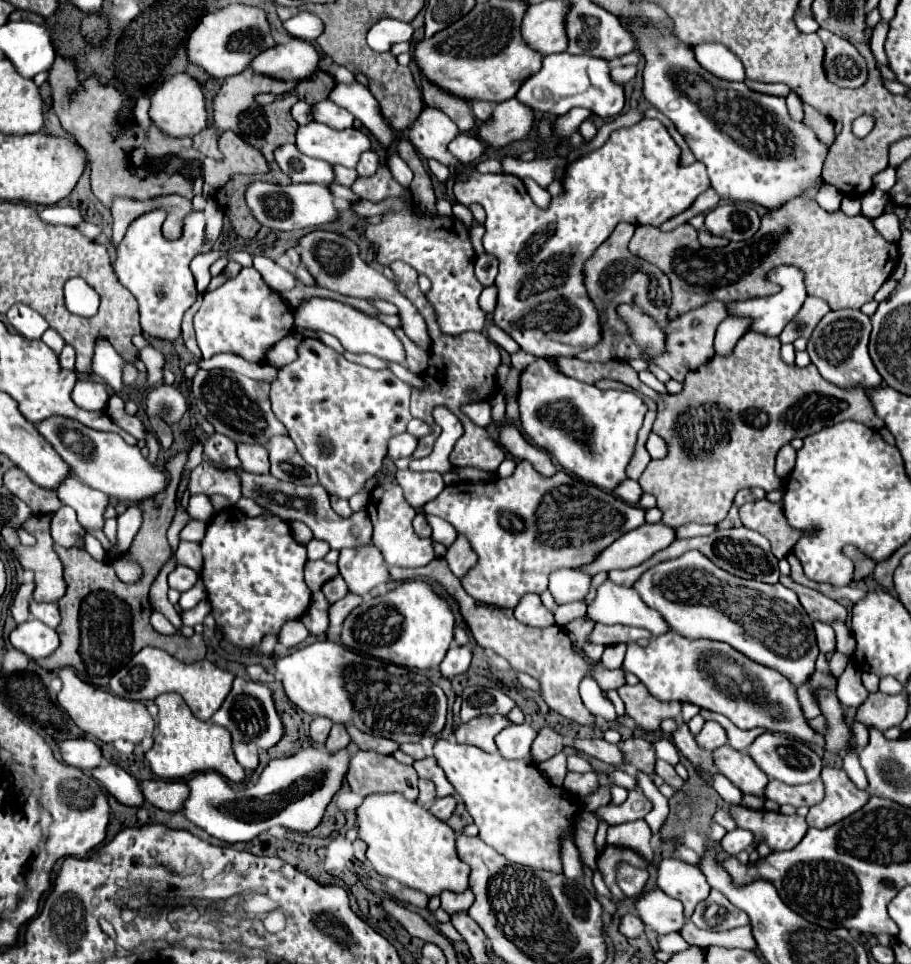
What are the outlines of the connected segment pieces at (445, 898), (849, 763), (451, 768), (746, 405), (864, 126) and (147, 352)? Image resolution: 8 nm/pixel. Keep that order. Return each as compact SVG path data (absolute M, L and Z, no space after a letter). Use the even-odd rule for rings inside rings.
M467 888L463 890L463 894L453 894L451 890L445 890L445 894L441 894L441 906L453 914L457 910L467 910L473 904L473 892Z
M857 748L847 750L847 754L843 756L843 768L845 768L847 776L849 776L859 788L865 790L865 788L869 786L869 784L867 784L867 776L865 776L861 764L859 764L859 758L857 758Z
M443 738L435 740L433 756L447 780L463 798L473 816L479 836L509 862L561 872L559 838L563 832L573 836L573 818L579 812L579 796L551 784L531 760L507 760L487 754L477 746L461 746Z
M747 332L729 356L715 354L697 370L691 370L679 394L657 394L649 390L637 378L637 372L621 360L583 362L579 358L557 358L557 364L563 374L581 382L595 384L601 378L611 378L657 402L657 414L661 418L657 418L655 430L671 450L663 460L651 460L647 464L639 484L643 492L657 498L657 506L663 510L663 522L677 528L689 522L719 524L741 488L785 488L785 480L775 474L775 456L793 438L805 438L843 420L861 422L871 430L885 426L875 416L865 390L839 390L839 386L825 382L813 364L805 368L785 364L779 350L781 342L777 336L769 338ZM683 414L697 414L697 430L683 426Z
M870 115L857 118L852 125L852 132L858 138L865 137L874 127L875 120Z
M143 348L141 350L141 360L145 362L147 370L149 370L149 376L147 376L147 386L159 382L163 378L163 368L169 360L169 356L165 356L163 352L155 350L155 348Z

